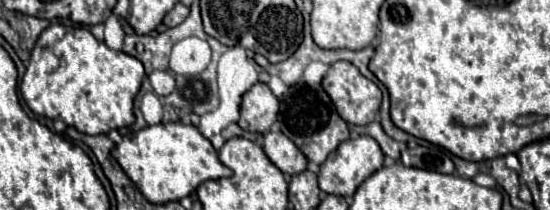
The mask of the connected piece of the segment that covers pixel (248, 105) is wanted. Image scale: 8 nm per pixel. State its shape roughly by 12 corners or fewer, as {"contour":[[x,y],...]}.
{"contour":[[256,82],[240,102],[238,126],[268,132],[278,98]]}

